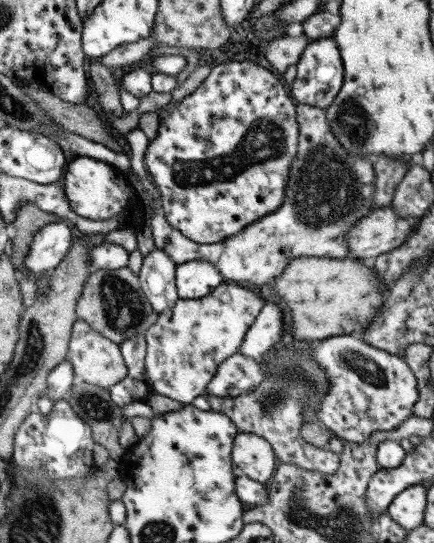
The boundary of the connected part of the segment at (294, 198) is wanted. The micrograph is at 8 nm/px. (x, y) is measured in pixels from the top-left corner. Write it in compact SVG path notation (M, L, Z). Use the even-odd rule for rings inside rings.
M297 103L296 121L299 125L298 152L290 165L281 207L247 225L242 232L212 244L193 241L170 226L164 216L160 191L148 179L143 164L150 141L138 128L125 135L132 150L127 165L152 197L154 214L148 223L154 247L164 249L176 264L193 260L208 261L215 265L226 282L247 282L256 288L273 283L276 277L282 275L292 257L347 258L350 250L346 240L348 231L375 208L375 172L371 158L354 156L346 151L327 125L326 109Z

